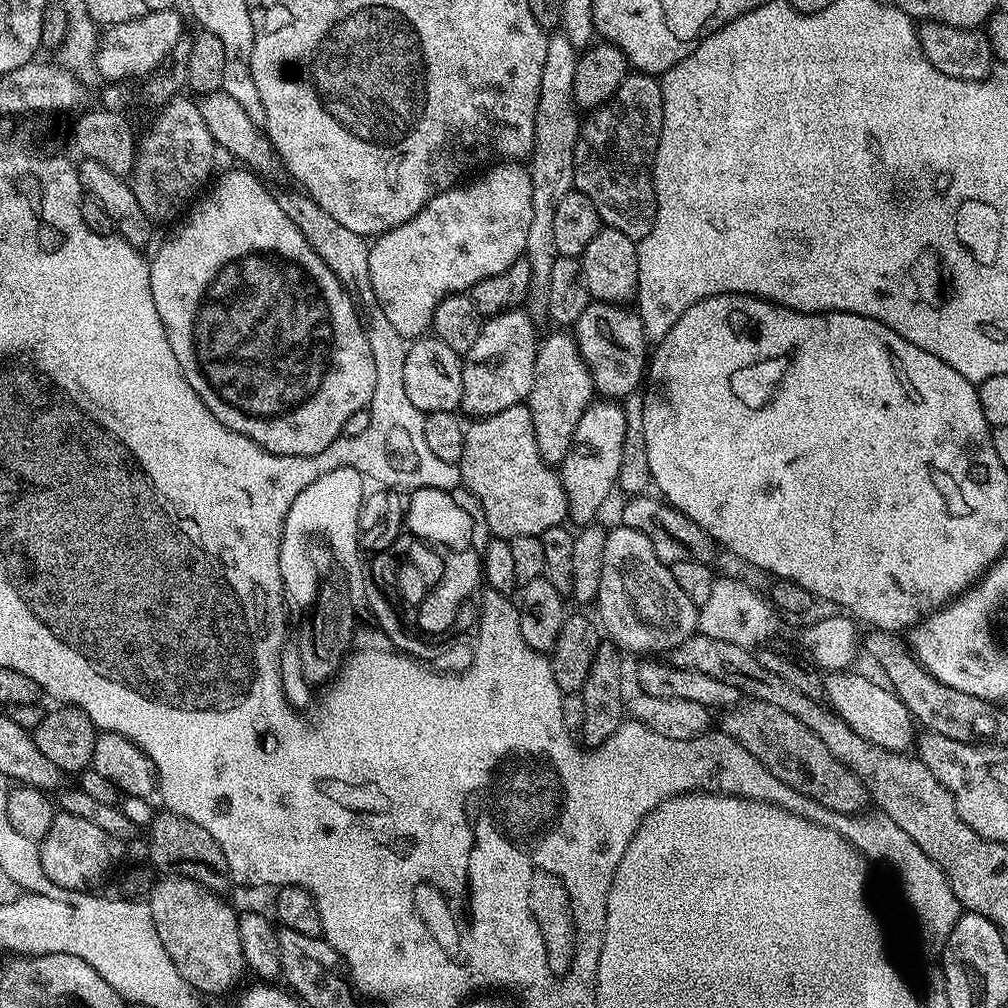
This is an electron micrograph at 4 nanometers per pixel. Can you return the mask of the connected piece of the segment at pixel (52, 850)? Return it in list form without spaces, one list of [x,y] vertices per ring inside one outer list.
[[[60,810],[50,822],[50,830],[39,840],[42,870],[50,882],[59,888],[82,892],[91,889],[116,864],[121,845],[106,830],[78,818],[74,814]]]

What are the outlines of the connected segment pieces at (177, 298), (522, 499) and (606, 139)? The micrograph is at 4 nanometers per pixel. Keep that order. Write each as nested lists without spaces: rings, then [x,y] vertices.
[[[236,166],[220,177],[207,189],[203,198],[197,199],[187,213],[188,221],[173,234],[169,240],[160,244],[156,257],[151,257],[150,290],[154,294],[154,306],[158,310],[158,318],[162,318],[162,326],[166,330],[166,338],[170,342],[170,350],[174,350],[174,358],[178,358],[178,366],[194,386],[194,394],[202,398],[202,402],[230,430],[250,438],[258,446],[279,456],[309,456],[318,454],[330,446],[343,433],[350,414],[358,414],[358,410],[367,408],[372,403],[372,395],[376,389],[376,371],[374,370],[374,354],[370,354],[370,342],[362,330],[360,319],[356,313],[354,302],[346,294],[342,282],[322,262],[322,258],[310,246],[310,242],[286,218],[282,206],[278,206],[275,195],[256,177],[255,171],[244,166]]]
[[[527,403],[506,406],[498,414],[481,416],[464,430],[460,484],[482,502],[489,533],[511,541],[519,536],[540,536],[568,520],[568,503],[557,469],[538,454],[534,418]]]
[[[630,74],[605,104],[591,113],[580,125],[580,137],[574,150],[574,188],[586,194],[598,210],[601,221],[614,230],[622,230],[639,242],[650,234],[656,221],[656,191],[652,181],[652,163],[662,134],[662,90],[659,79],[647,74]]]

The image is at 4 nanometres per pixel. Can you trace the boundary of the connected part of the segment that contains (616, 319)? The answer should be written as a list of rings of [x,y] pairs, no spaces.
[[[589,302],[574,325],[574,339],[592,375],[592,387],[612,402],[623,401],[641,387],[650,360],[650,341],[644,336],[640,317],[628,310],[619,304]]]

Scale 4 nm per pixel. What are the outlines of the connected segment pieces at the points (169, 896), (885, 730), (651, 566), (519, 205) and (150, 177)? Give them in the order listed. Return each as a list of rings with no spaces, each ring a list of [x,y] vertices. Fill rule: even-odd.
[[[169,876],[153,883],[146,900],[158,938],[162,938],[162,946],[166,946],[178,974],[197,992],[212,996],[230,991],[246,976],[242,938],[238,938],[238,912],[224,898],[185,876]]]
[[[832,670],[824,676],[824,696],[830,707],[844,719],[850,730],[854,730],[854,734],[862,734],[872,744],[878,744],[886,750],[895,752],[911,749],[911,744],[912,747],[914,744],[912,713],[898,699],[896,693],[879,679],[871,680],[860,672],[852,671]]]
[[[623,526],[613,527],[606,538],[606,554],[602,554],[602,586],[595,603],[600,604],[599,623],[603,631],[607,635],[609,632],[611,643],[625,653],[671,653],[679,644],[685,644],[698,628],[698,606],[690,602],[678,582],[674,582],[671,567],[654,554],[650,538]]]
[[[496,162],[492,166],[493,168],[489,172],[482,173],[477,180],[469,179],[467,182],[457,183],[455,186],[447,188],[442,194],[430,198],[430,202],[426,202],[426,206],[422,206],[422,210],[418,210],[418,214],[414,214],[414,218],[410,218],[410,222],[402,222],[402,226],[389,232],[383,232],[382,235],[371,241],[370,286],[374,286],[374,294],[378,294],[378,306],[382,306],[386,318],[390,318],[390,323],[394,325],[394,330],[398,330],[398,334],[402,334],[406,338],[423,337],[432,327],[432,311],[438,307],[440,301],[445,300],[447,296],[467,293],[478,282],[482,282],[482,278],[502,274],[502,270],[506,270],[506,266],[510,266],[515,260],[524,256],[526,234],[530,234],[530,218],[532,217],[532,179],[527,167],[520,162]]]
[[[173,96],[156,112],[148,133],[139,137],[136,146],[136,167],[131,181],[134,198],[138,198],[138,206],[154,222],[172,220],[180,211],[183,213],[201,195],[216,164],[218,149],[210,130],[206,130],[199,103],[185,96]]]

